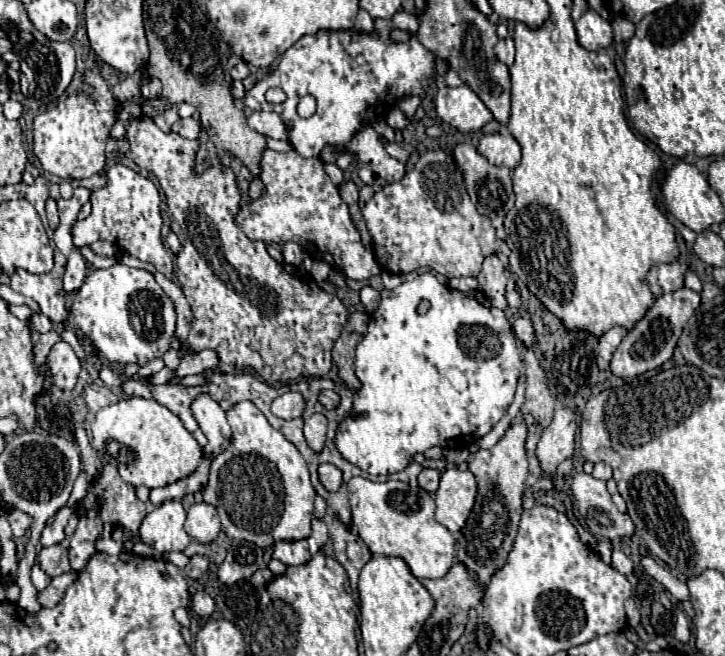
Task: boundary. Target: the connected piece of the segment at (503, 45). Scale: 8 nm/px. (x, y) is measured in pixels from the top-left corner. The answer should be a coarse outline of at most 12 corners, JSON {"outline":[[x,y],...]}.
{"outline":[[505,37],[495,45],[495,55],[507,67],[513,65],[513,39]]}

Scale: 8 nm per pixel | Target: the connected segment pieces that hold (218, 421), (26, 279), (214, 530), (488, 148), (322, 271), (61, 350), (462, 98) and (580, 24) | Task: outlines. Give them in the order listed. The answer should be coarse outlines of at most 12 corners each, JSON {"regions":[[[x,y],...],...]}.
{"regions":[[[207,393],[191,411],[209,441],[207,459],[227,449],[231,429],[225,411]],[[55,249],[45,275],[17,271],[11,289],[31,295],[53,323],[67,319],[63,273],[67,259]],[[193,503],[185,531],[199,543],[221,531],[217,509]],[[506,125],[483,135],[477,151],[493,165],[515,169],[521,147]],[[305,259],[305,269],[317,283],[325,281],[331,267],[325,261]],[[65,341],[55,343],[47,361],[53,383],[71,391],[81,369]],[[469,85],[439,89],[435,109],[461,133],[493,119]],[[587,9],[575,23],[579,43],[599,51],[613,43],[613,27]]]}

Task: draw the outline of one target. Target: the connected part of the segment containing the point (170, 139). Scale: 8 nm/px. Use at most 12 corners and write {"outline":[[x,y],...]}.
{"outline":[[127,123],[159,179],[187,343],[267,383],[325,377],[349,311],[237,225],[231,167]]}

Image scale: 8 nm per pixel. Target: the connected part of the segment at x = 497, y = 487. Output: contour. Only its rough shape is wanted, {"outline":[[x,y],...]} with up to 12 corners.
{"outline":[[525,421],[469,471],[477,499],[457,559],[481,589],[517,535],[529,477]]}

